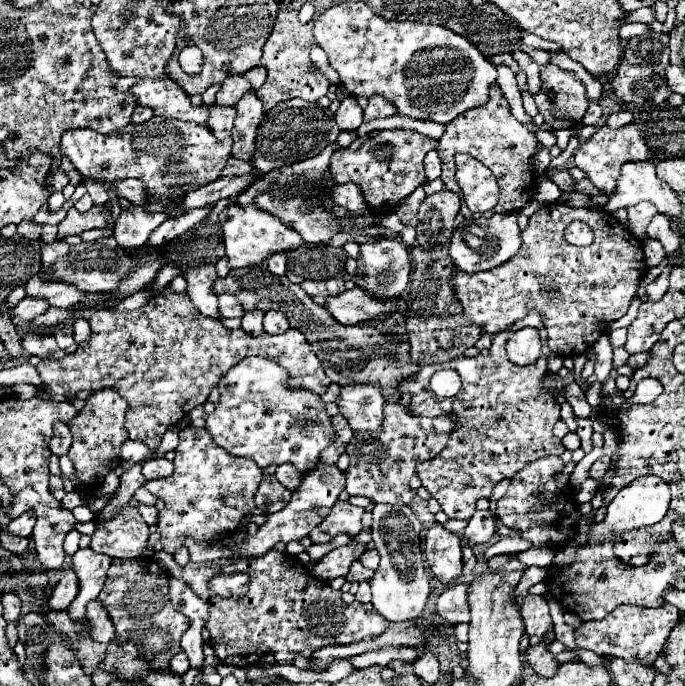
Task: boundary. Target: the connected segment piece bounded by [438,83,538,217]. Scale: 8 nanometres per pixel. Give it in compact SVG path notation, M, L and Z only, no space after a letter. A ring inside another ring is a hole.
M498 83L492 85L488 105L482 105L480 109L470 109L468 113L464 113L464 117L456 117L456 121L450 121L438 143L440 143L438 153L442 159L442 181L446 189L460 193L460 187L456 181L456 169L454 169L454 157L458 153L472 155L494 173L500 187L500 201L494 209L482 213L484 217L492 217L496 213L520 211L532 199L534 175L530 173L530 157L534 155L538 147L538 139L526 129L526 125L522 125L520 121L512 117L508 101L504 93L500 91Z

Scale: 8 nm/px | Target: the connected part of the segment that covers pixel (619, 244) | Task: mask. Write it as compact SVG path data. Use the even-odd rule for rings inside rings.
M548 203L542 205L528 221L528 227L520 233L522 247L504 265L498 265L490 271L480 273L460 273L454 271L452 275L452 289L458 297L464 317L470 323L476 323L484 335L496 335L522 319L530 309L540 309L546 317L548 329L548 345L552 353L562 357L578 357L588 351L596 339L604 333L604 329L626 315L630 299L636 295L638 283L646 273L644 251L640 239L636 239L618 219L604 213L598 207L570 207L566 203ZM572 221L582 221L594 231L594 241L588 247L574 247L564 239L564 229Z

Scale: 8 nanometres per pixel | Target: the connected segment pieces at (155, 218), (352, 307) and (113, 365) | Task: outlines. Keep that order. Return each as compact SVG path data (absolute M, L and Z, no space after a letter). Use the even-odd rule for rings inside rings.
M130 205L120 211L116 219L114 237L124 249L138 249L150 237L150 233L168 219L166 213L144 213L142 207Z
M354 287L344 291L342 295L328 297L326 309L332 313L336 321L342 325L358 325L370 319L378 319L380 315L388 315L398 309L400 297L396 299L378 299L362 287Z
M164 291L136 311L102 307L90 317L90 329L90 339L76 353L58 361L42 359L38 363L42 387L54 395L74 395L82 389L96 391L102 387L116 389L130 405L126 413L128 439L140 441L150 449L158 449L166 429L184 419L196 405L202 405L220 377L248 355L276 361L290 371L298 385L318 395L330 385L328 375L300 331L288 329L282 335L262 333L260 337L250 337L240 327L226 329L218 319L204 317L186 293Z

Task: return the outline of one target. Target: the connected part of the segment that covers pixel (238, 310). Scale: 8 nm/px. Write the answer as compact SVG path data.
M220 295L218 309L222 317L242 317L244 315L244 307L232 295Z

